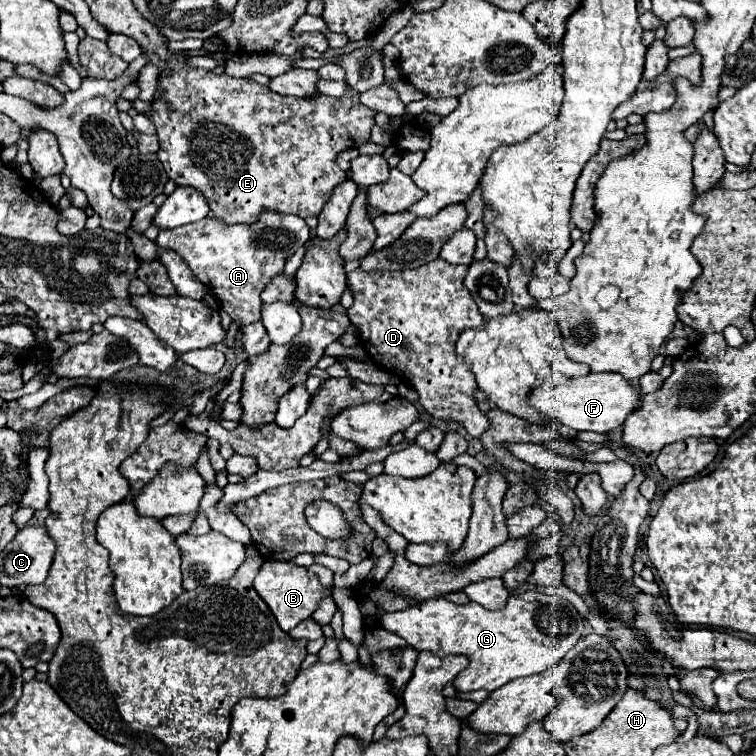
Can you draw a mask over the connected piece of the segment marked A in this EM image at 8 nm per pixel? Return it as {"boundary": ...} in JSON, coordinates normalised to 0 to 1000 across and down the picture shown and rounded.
{"boundary":[[[351,279],[337,298],[298,298],[295,292],[271,287],[234,303],[213,303],[208,324],[234,332],[255,356],[258,366],[287,393],[292,409],[303,414],[313,433],[321,433],[343,425],[345,385],[364,364],[374,361],[380,343],[409,313],[409,300],[398,287]]]}

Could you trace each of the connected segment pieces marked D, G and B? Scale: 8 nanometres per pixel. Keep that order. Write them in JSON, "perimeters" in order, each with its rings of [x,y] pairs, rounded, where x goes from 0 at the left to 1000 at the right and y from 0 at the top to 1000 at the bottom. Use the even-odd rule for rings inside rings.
{"perimeters":[[[[586,343],[567,345],[552,356],[533,358],[478,358],[470,356],[462,361],[462,377],[467,382],[467,403],[459,409],[464,427],[475,438],[478,456],[488,467],[496,483],[525,496],[530,504],[538,504],[554,520],[554,533],[578,554],[602,554],[607,557],[623,578],[636,578],[647,567],[647,554],[634,544],[628,530],[631,504],[618,478],[610,478],[610,470],[602,464],[602,451],[610,435],[636,433],[639,417],[631,409],[626,393],[620,393],[620,382],[615,382],[615,351],[594,351]]],[[[710,782],[689,790],[676,787],[660,808],[647,808],[626,795],[604,800],[586,790],[562,792],[541,806],[507,811],[504,829],[525,837],[554,861],[570,861],[581,869],[618,866],[620,882],[599,901],[607,914],[655,914],[679,898],[718,890],[739,877],[771,840],[771,819],[750,792]],[[724,835],[731,835],[731,840]]],[[[353,742],[343,753],[335,774],[337,774],[337,782],[345,787],[345,792],[361,808],[361,813],[374,835],[385,835],[393,824],[411,816],[419,798],[425,795],[425,790],[430,784],[419,761],[414,761],[406,750],[396,750],[385,742]]]]}

